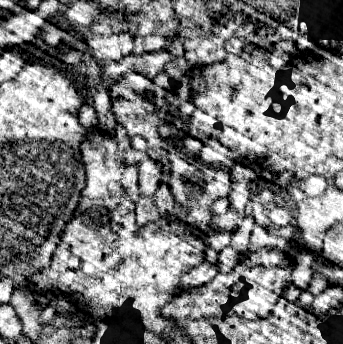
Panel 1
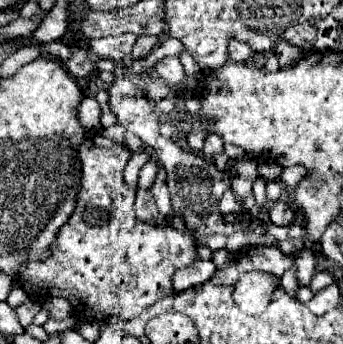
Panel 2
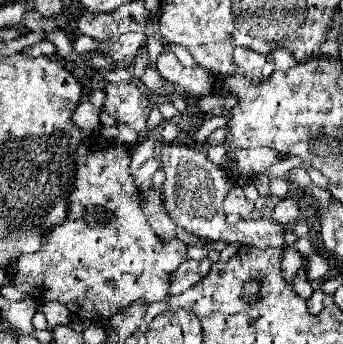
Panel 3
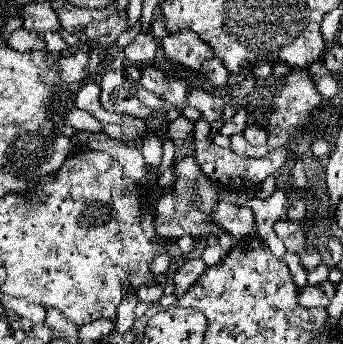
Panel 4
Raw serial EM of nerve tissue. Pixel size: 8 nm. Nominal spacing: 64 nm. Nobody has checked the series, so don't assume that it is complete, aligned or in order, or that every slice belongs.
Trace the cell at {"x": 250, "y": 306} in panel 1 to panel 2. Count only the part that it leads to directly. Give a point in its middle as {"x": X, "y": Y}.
{"x": 253, "y": 294}

